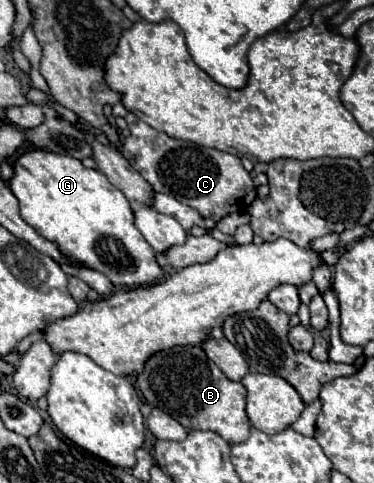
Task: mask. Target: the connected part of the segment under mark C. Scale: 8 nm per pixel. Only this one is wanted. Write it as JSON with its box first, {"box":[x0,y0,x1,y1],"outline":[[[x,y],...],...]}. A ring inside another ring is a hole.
{"box":[121,112,257,222],"outline":[[[131,112],[125,116],[125,120],[131,134],[125,138],[121,154],[151,184],[155,192],[169,194],[195,208],[203,218],[211,218],[215,222],[231,212],[245,212],[255,200],[257,192],[253,180],[243,168],[239,156],[169,138],[167,134],[153,130]]]}

